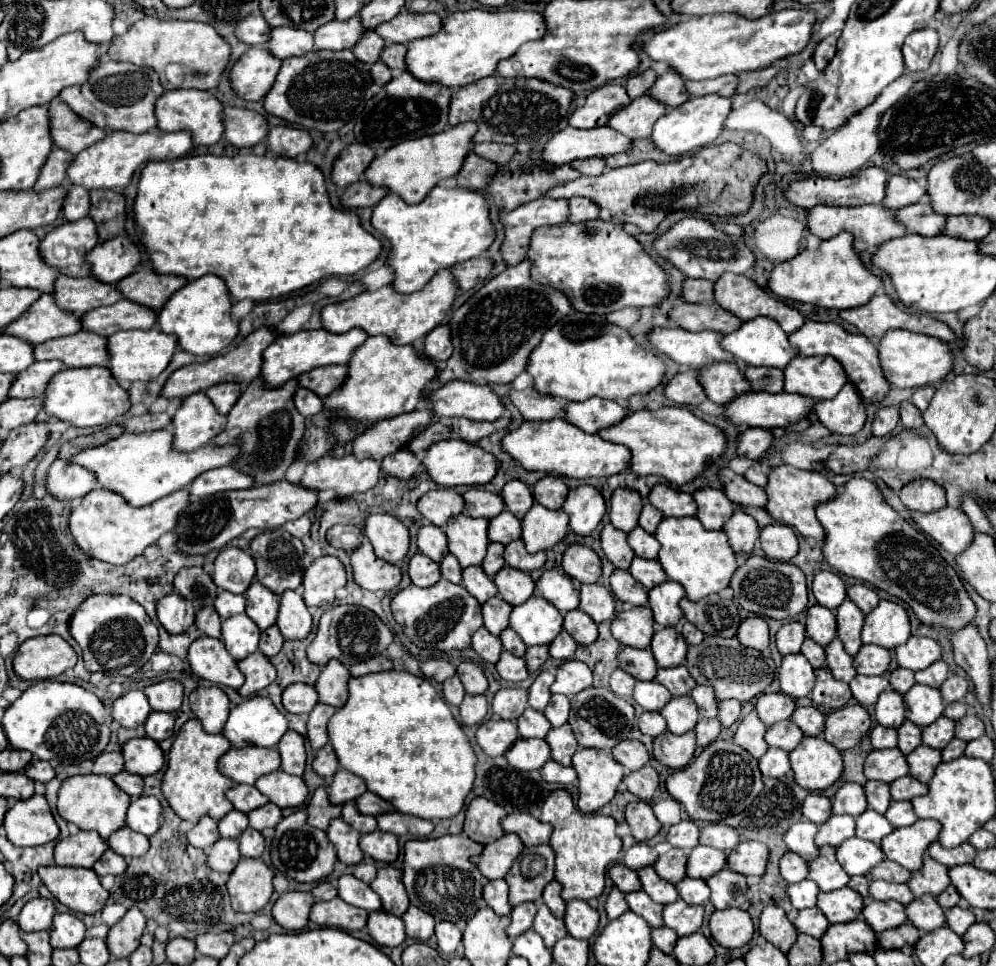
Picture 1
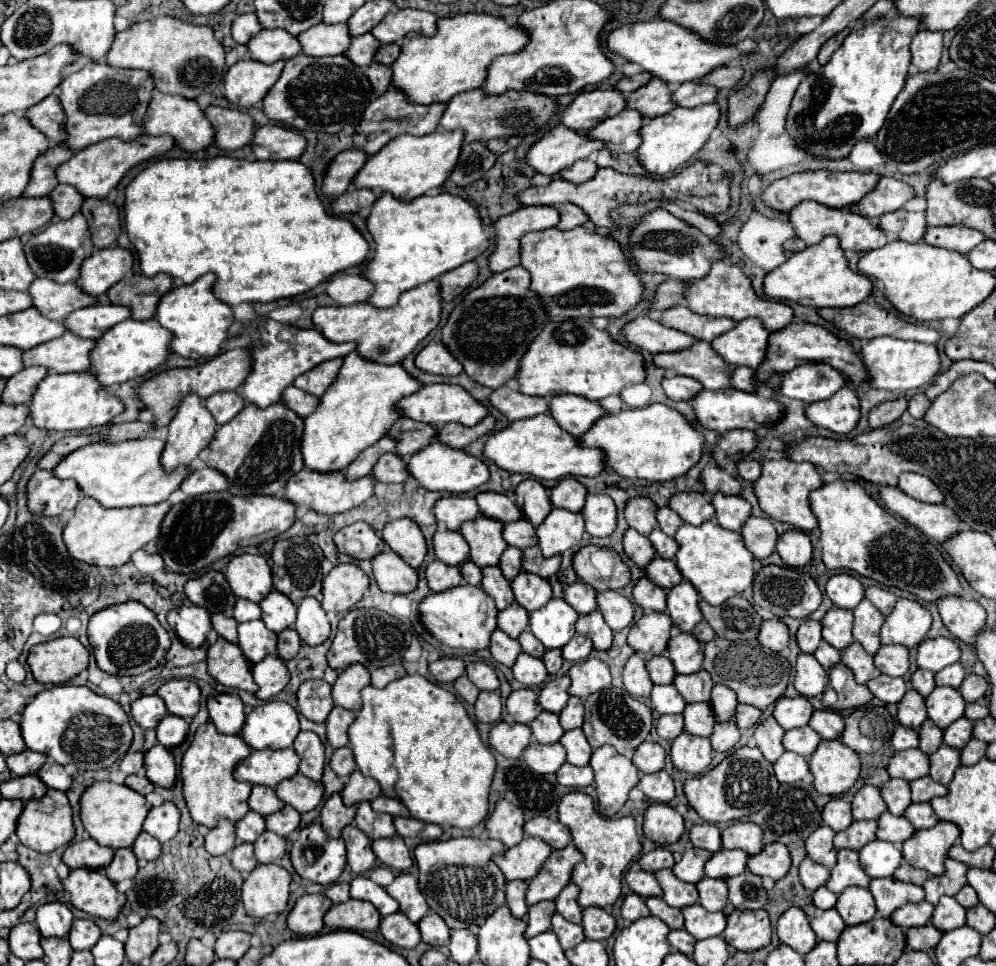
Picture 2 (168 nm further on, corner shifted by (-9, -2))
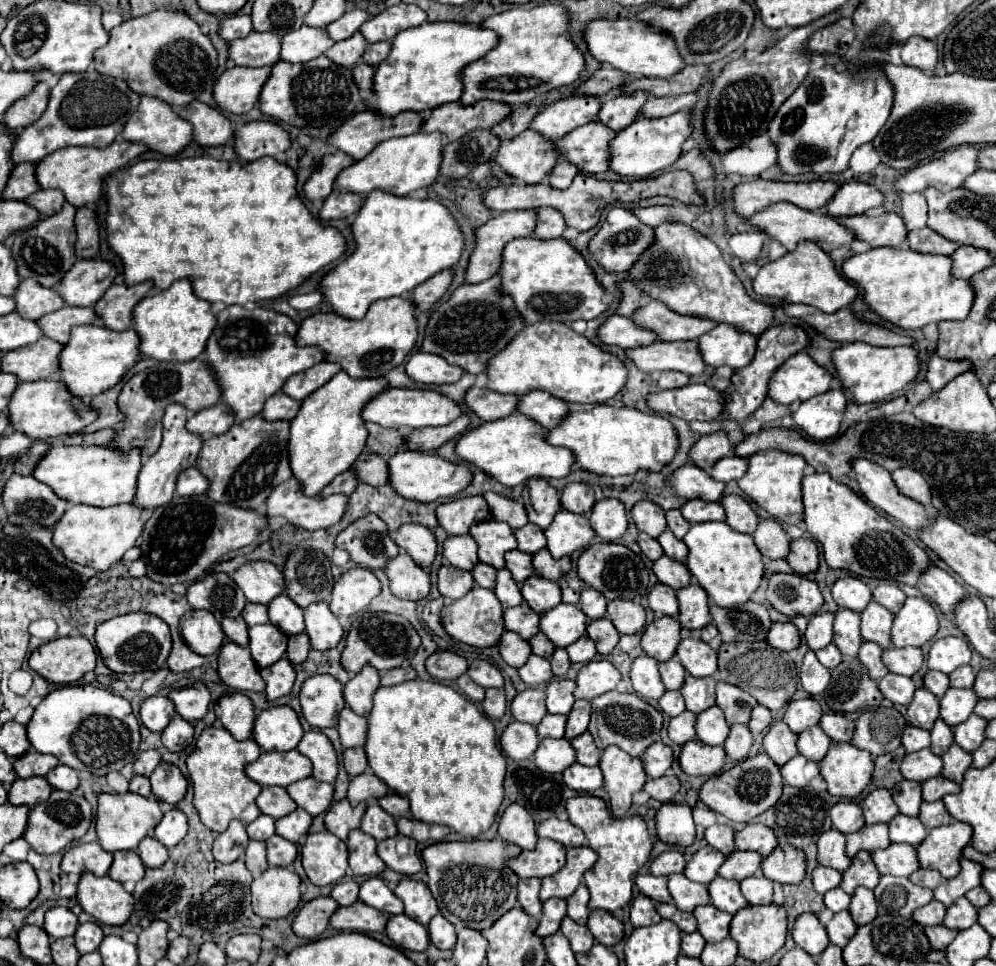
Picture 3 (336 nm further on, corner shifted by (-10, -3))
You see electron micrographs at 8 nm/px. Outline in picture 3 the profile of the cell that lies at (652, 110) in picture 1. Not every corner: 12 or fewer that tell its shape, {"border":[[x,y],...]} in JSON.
{"border":[[599,120],[557,140],[581,172],[609,170],[615,130]]}

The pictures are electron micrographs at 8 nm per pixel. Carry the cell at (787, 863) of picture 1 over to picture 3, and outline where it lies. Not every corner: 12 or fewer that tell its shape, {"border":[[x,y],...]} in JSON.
{"border":[[817,866],[813,870],[813,888],[825,894],[837,888],[841,872]]}

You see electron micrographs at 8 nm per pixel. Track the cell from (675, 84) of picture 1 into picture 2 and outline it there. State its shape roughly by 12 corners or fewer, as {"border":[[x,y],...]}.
{"border":[[652,77],[628,95],[626,109],[642,119],[668,113],[670,89]]}

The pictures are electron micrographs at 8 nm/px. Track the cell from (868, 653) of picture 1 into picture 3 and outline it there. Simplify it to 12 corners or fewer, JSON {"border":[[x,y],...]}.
{"border":[[887,648],[883,664],[913,676],[923,664],[921,648]]}

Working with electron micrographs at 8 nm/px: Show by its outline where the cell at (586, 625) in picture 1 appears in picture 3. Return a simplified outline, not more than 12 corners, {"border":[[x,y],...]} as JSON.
{"border":[[603,616],[587,622],[597,652],[607,656],[619,642],[617,628]]}

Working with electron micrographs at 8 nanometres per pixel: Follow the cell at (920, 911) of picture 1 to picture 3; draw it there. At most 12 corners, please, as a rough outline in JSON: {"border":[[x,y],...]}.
{"border":[[959,898],[947,908],[943,926],[971,926],[977,908]]}

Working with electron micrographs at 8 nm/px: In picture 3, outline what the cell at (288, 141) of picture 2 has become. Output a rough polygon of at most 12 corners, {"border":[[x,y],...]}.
{"border":[[255,120],[235,132],[241,160],[279,156],[291,136],[277,122]]}

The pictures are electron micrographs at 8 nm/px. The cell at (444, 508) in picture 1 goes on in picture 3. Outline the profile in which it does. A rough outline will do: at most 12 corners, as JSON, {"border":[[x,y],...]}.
{"border":[[483,496],[443,502],[439,526],[467,534],[469,524],[489,518]]}

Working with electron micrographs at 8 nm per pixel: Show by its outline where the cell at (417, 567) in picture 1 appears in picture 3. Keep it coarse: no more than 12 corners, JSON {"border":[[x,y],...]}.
{"border":[[451,564],[439,568],[437,586],[443,598],[463,598],[473,576]]}

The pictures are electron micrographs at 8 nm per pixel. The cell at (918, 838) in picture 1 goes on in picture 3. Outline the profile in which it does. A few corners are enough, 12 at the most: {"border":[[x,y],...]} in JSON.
{"border":[[963,822],[933,828],[917,846],[921,868],[957,876],[971,842]]}

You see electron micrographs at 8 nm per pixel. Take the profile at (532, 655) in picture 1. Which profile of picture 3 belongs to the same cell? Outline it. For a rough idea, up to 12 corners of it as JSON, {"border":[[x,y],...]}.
{"border":[[555,648],[551,670],[561,678],[569,670],[565,648]]}

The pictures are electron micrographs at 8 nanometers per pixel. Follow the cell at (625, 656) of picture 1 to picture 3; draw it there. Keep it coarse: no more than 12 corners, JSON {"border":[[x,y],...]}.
{"border":[[677,660],[661,662],[667,690],[679,690],[685,668]]}

